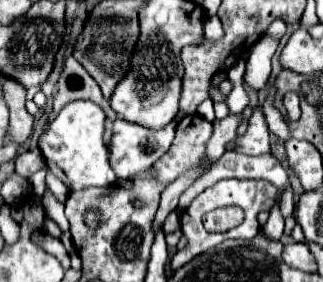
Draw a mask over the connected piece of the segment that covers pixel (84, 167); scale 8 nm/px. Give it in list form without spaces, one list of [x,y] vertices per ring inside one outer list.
[[[72,101],[56,115],[56,119],[48,125],[48,131],[38,139],[38,147],[46,159],[48,169],[70,191],[82,191],[96,185],[108,185],[108,181],[116,181],[116,173],[108,163],[108,147],[102,141],[104,121],[106,115],[96,103]]]

